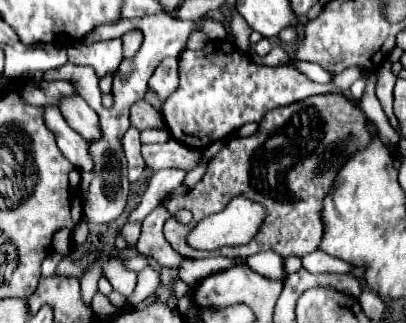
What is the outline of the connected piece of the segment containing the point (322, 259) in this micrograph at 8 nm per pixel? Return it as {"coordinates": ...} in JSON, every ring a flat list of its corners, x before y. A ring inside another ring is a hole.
{"coordinates":[[315,250,309,256,303,256,303,268,313,272,313,274,321,274,321,272,337,272,337,274,347,274,351,272,355,266,351,266,349,262,345,264,343,260,337,260,329,254,325,254,323,250]]}

